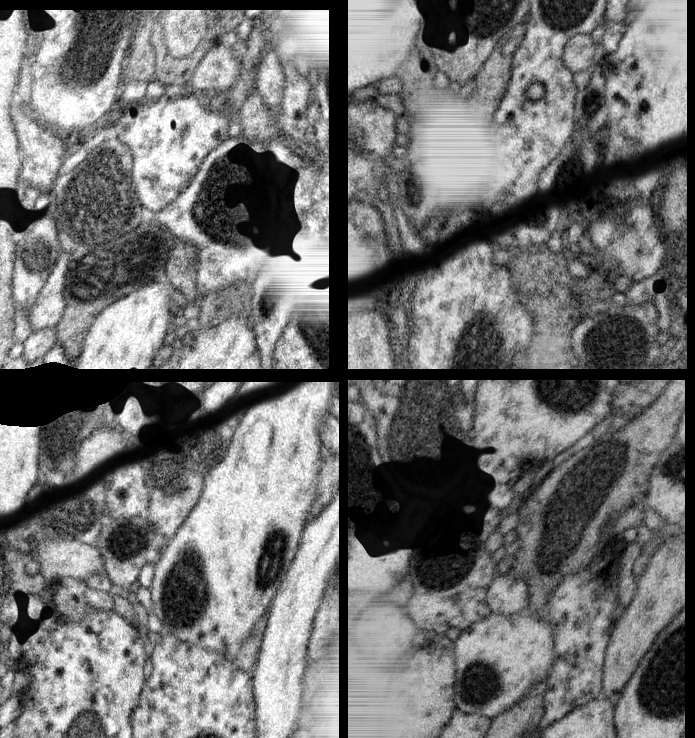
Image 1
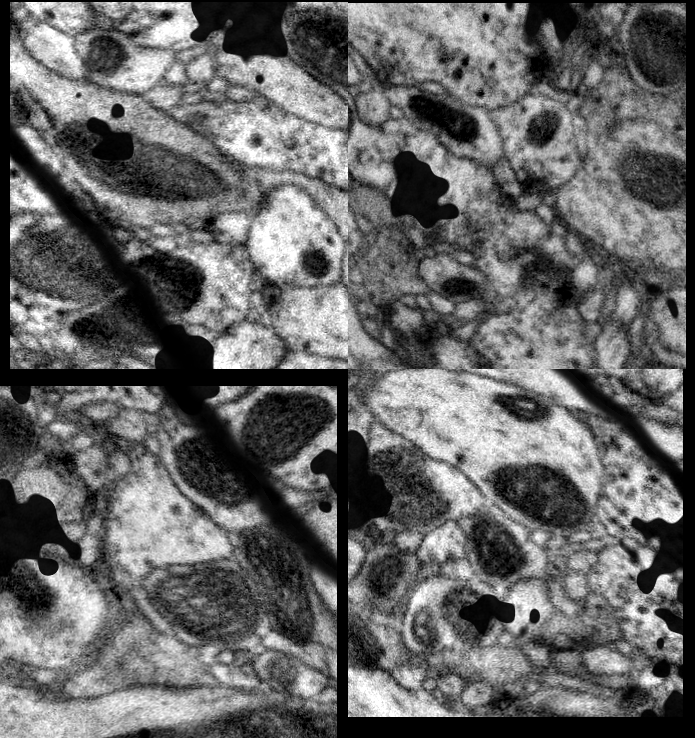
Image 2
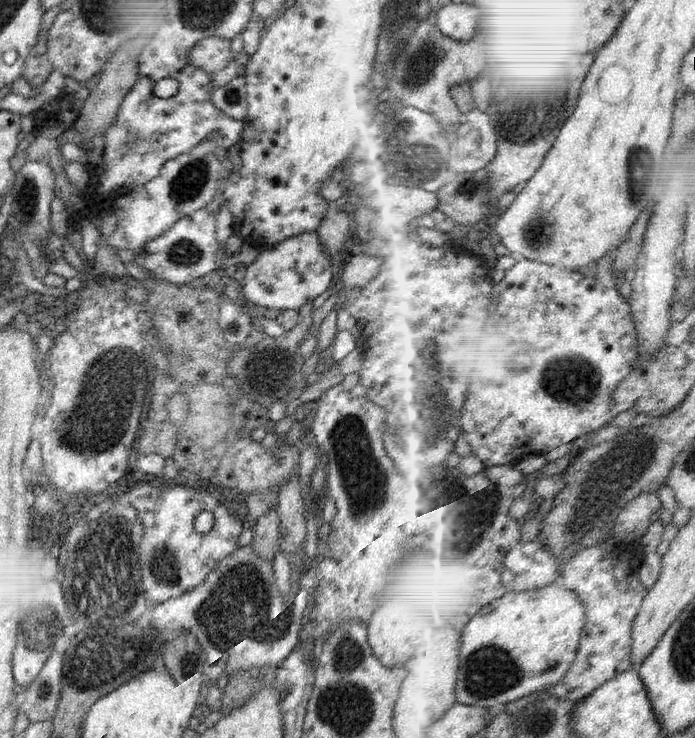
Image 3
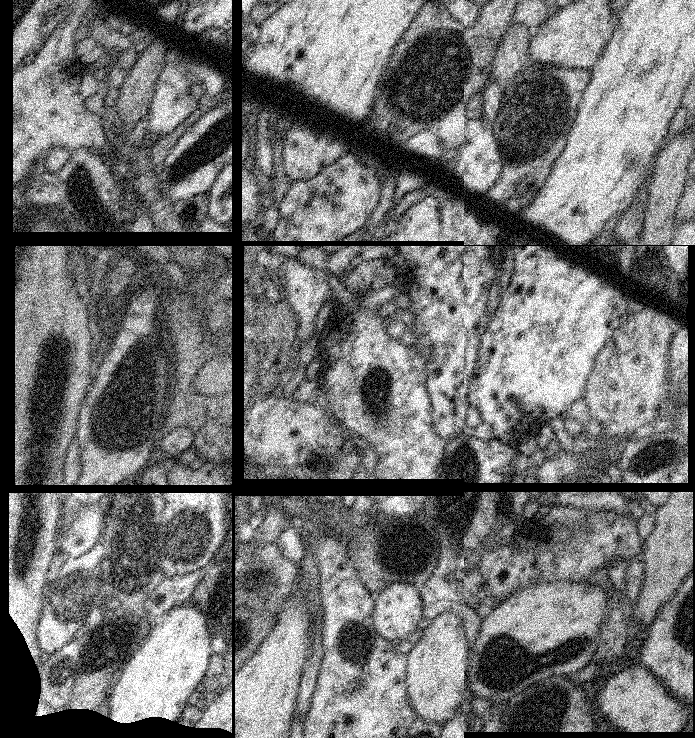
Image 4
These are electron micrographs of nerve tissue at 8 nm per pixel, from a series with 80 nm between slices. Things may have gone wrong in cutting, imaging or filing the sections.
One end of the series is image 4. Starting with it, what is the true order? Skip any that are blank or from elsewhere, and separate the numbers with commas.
4, 3, 1, 2

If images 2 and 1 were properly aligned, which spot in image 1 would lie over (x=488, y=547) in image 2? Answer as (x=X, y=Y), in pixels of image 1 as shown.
(x=133, y=532)

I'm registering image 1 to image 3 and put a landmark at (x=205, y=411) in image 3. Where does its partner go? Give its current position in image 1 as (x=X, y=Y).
(x=181, y=21)

